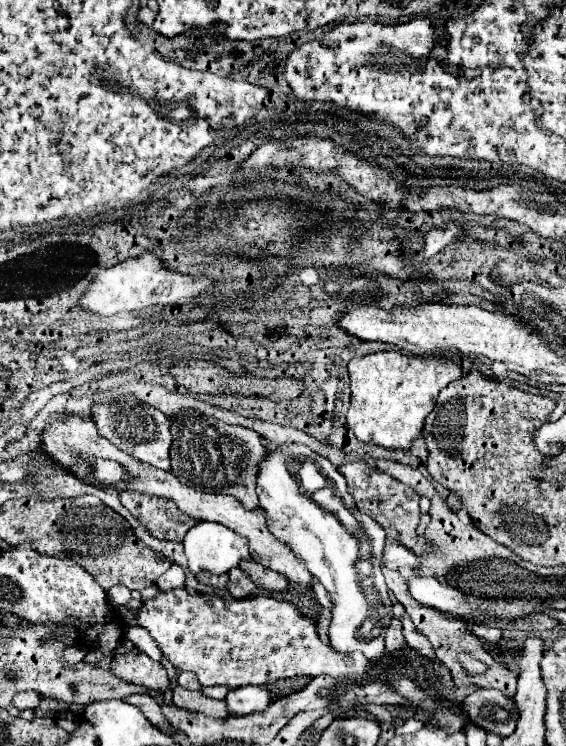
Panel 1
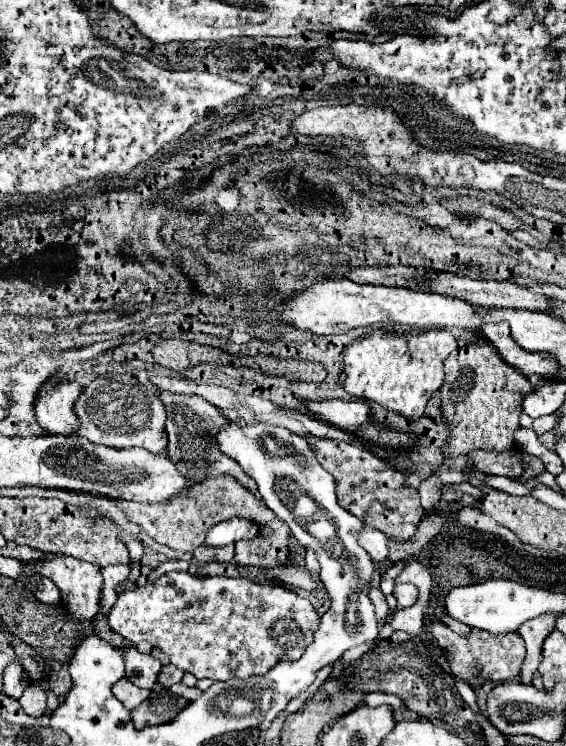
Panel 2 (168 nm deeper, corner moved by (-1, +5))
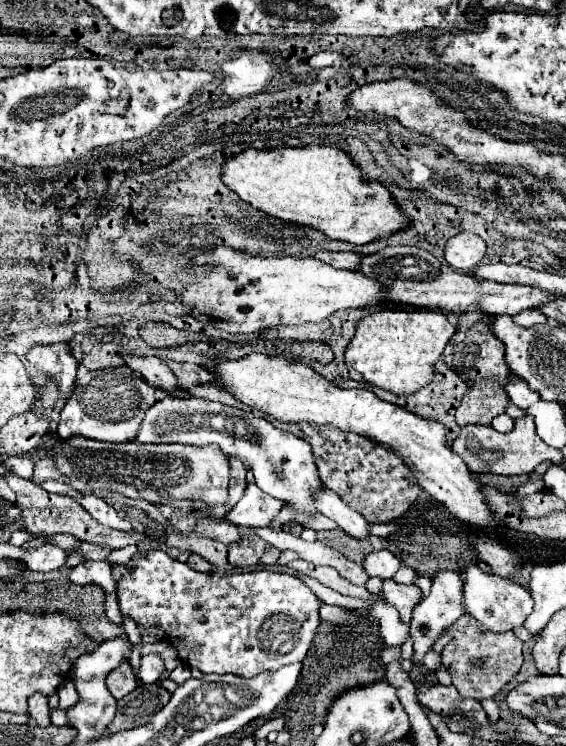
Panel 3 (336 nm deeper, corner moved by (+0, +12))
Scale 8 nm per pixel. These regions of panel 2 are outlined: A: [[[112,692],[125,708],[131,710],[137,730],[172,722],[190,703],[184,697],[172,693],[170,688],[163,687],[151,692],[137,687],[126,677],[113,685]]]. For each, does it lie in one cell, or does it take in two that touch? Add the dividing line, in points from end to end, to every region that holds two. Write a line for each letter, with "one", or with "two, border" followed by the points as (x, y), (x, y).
A: two, border (150, 691), (148, 699), (131, 710)

